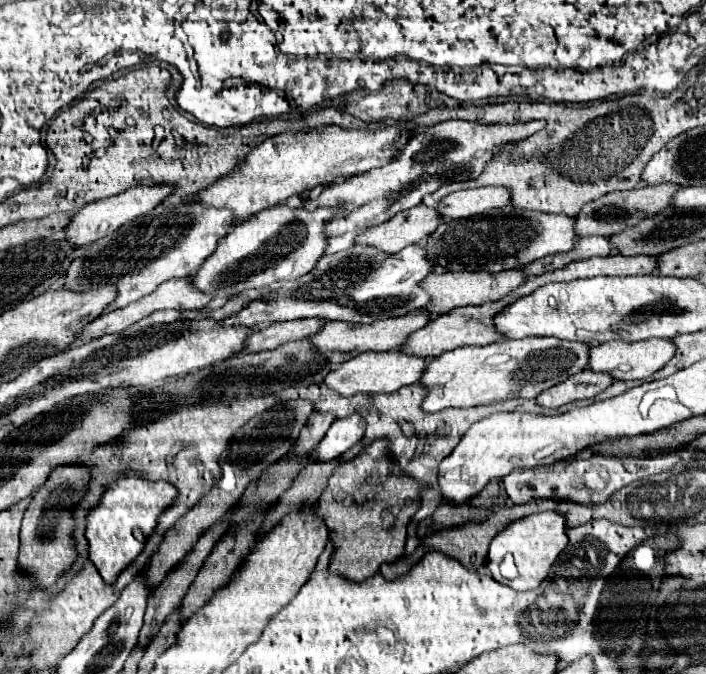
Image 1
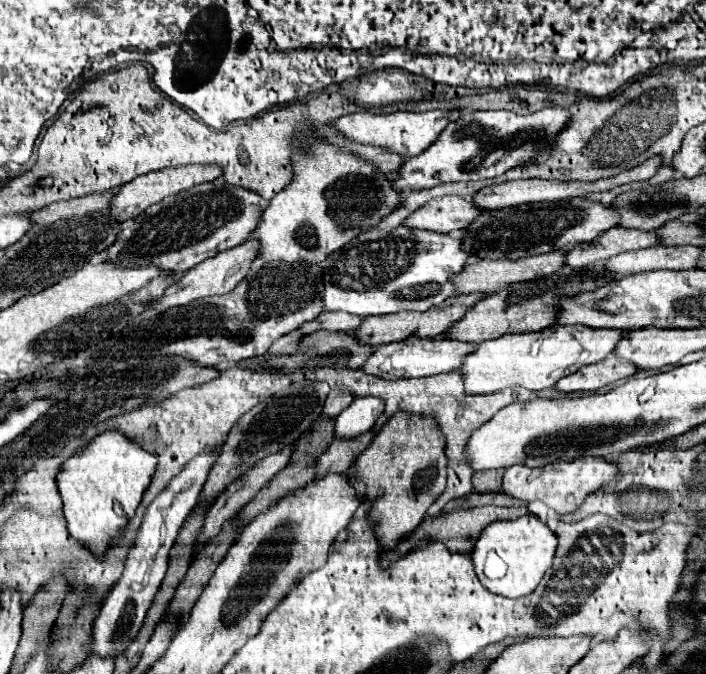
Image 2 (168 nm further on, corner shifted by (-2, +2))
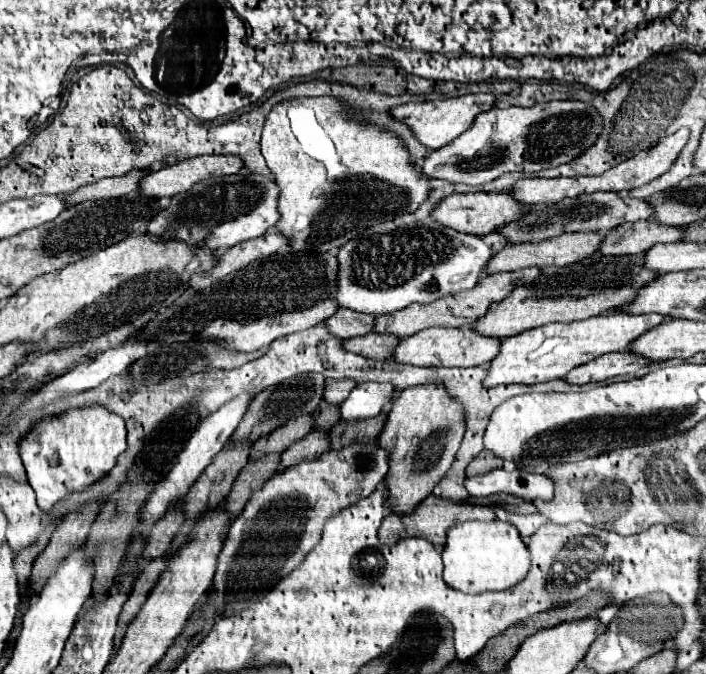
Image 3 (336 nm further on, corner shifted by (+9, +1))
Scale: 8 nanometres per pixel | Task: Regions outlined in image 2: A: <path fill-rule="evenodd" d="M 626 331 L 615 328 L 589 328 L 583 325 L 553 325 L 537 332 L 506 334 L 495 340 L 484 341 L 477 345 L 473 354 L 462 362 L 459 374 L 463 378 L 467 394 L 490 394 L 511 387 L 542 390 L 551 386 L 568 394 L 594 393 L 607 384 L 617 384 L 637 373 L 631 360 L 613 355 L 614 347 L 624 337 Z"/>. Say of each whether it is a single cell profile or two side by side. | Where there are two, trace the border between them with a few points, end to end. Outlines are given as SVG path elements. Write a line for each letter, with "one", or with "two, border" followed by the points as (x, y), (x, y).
A: two, border (612, 353), (610, 352), (597, 362), (583, 365), (561, 378), (555, 385)

